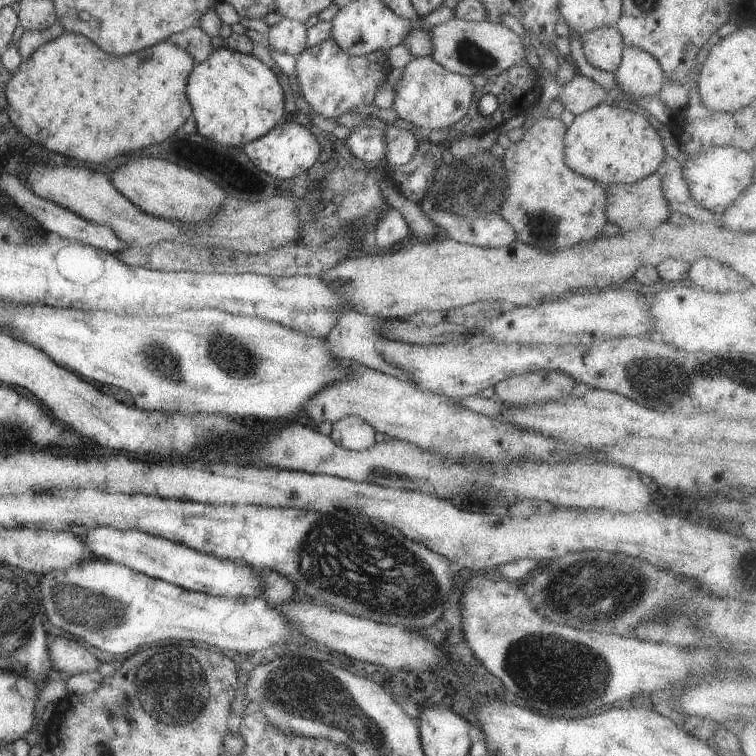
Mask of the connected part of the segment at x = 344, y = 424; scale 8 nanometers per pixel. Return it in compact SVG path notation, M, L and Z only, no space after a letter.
M344 416L334 422L331 440L338 446L352 451L364 451L371 448L376 440L377 431L370 422L358 416Z

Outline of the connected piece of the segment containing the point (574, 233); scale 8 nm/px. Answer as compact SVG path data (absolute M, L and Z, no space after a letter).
M550 114L536 120L526 132L522 140L511 144L510 148L502 154L501 162L506 172L507 188L505 198L501 203L501 215L514 228L516 241L526 246L536 246L542 252L554 252L568 246L574 246L582 240L598 240L603 235L604 227L610 220L606 216L607 188L604 190L600 182L592 182L584 176L578 176L567 165L565 160L566 126L559 117Z

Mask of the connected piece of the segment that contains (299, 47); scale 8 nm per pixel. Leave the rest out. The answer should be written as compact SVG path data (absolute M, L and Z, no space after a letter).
M284 18L272 26L266 35L270 43L269 48L296 57L308 47L308 30L305 22Z

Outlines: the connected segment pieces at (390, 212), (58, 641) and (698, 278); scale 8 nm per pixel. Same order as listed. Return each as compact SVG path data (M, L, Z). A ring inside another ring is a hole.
M392 207L385 210L385 214L374 226L374 231L376 245L387 249L408 239L412 234L404 218Z
M58 636L51 639L49 649L55 673L64 677L96 672L102 666L102 662L96 656L72 638Z
M698 258L691 265L688 277L696 286L710 292L742 292L752 286L746 278L738 276L732 268L722 266L712 258Z

